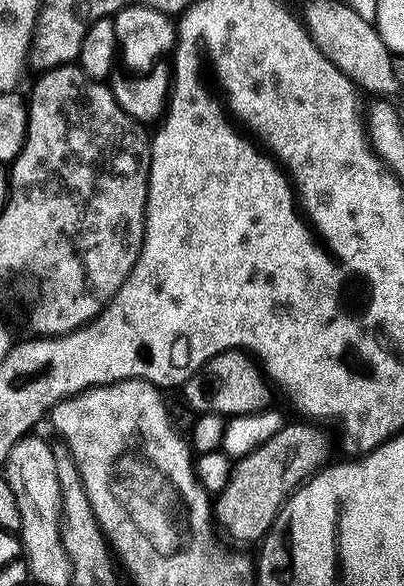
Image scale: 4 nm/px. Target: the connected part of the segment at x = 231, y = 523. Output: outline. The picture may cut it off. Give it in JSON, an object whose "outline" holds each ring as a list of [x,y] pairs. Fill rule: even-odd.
{"outline":[[[299,424],[282,427],[266,444],[244,457],[238,463],[241,465],[232,469],[229,484],[215,504],[220,527],[222,524],[226,534],[237,544],[256,545],[264,541],[270,529],[278,523],[290,496],[301,487],[306,477],[321,471],[328,456],[329,440],[323,433]]]}

